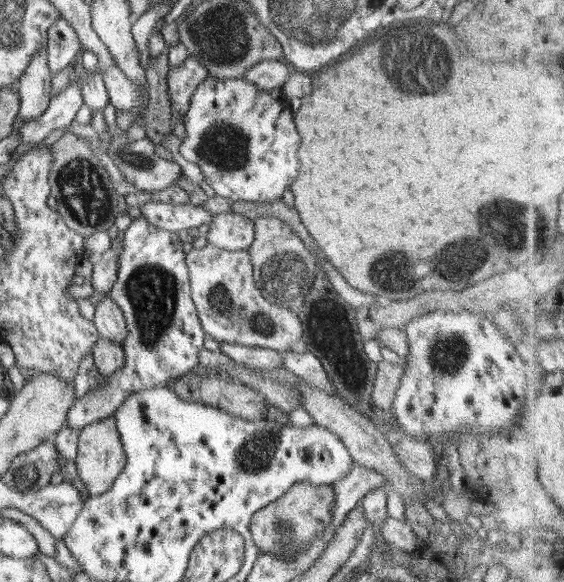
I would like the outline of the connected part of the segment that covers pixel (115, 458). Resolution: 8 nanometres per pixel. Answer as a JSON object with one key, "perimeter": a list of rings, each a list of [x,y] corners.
{"perimeter":[[[114,417],[98,419],[79,431],[78,455],[75,461],[79,485],[86,496],[96,497],[109,491],[126,465],[126,453],[120,441],[120,433],[118,433]]]}

